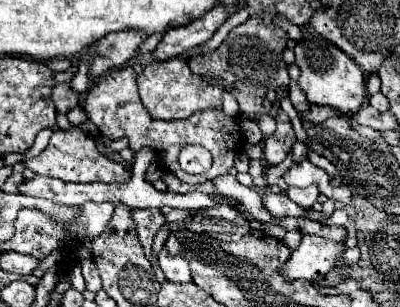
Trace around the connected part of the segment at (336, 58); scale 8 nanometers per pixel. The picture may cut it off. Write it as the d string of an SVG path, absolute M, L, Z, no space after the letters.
M314 32L304 34L300 44L296 44L294 54L296 54L296 64L302 70L298 84L302 86L308 102L320 104L320 106L328 104L352 120L352 114L366 100L366 78L360 66L350 56L346 56L342 50L338 50L338 46L332 46L330 42L326 42L322 36Z

